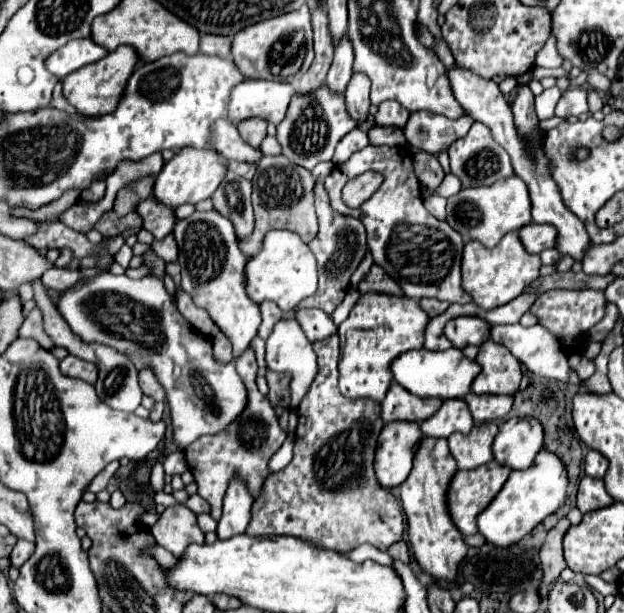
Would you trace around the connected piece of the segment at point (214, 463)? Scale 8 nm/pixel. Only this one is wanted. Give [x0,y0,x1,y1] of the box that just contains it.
[185,347,287,521]

